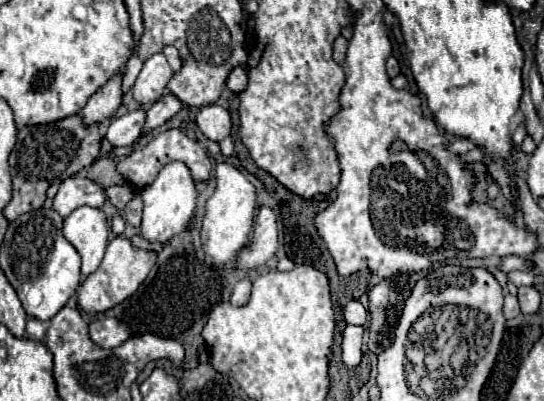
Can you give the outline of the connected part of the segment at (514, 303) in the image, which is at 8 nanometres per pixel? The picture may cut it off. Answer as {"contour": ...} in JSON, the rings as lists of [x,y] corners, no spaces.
{"contour":[[[510,293],[504,297],[504,315],[506,315],[506,319],[514,319],[516,315],[520,315],[518,299],[514,295],[510,295]]]}

